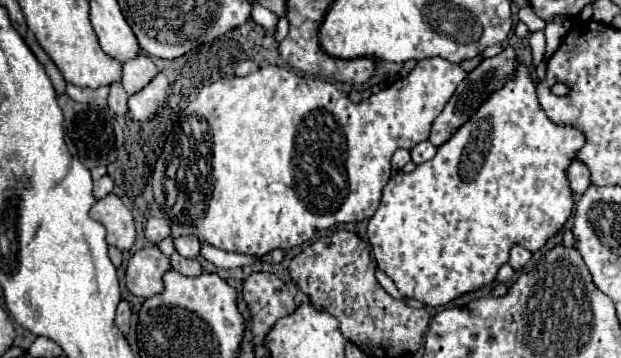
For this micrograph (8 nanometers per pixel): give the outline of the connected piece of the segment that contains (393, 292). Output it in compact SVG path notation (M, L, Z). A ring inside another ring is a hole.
M377 269L375 273L379 284L390 294L393 298L403 300L405 297L398 291L394 282L384 272Z

